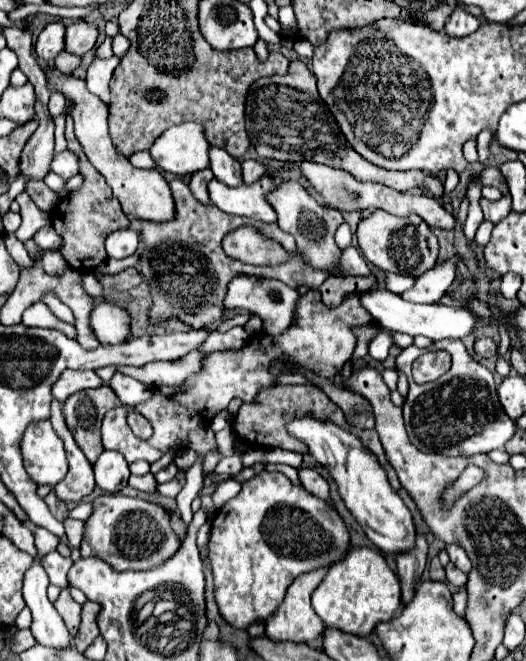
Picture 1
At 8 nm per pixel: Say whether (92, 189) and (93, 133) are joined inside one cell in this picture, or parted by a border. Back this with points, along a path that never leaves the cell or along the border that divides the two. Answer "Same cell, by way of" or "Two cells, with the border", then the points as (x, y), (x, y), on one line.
Two cells, with the border (68, 113), (73, 117), (75, 136), (81, 143), (89, 162), (103, 175), (109, 188), (112, 190), (113, 196), (119, 201), (125, 216), (134, 223)

